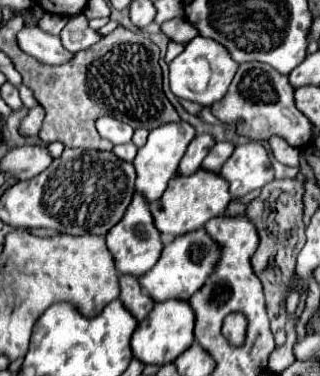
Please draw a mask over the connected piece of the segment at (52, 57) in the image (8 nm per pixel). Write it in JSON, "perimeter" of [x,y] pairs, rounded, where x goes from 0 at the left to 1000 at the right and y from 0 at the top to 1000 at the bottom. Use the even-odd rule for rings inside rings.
{"perimeter":[[[119,69],[69,74],[56,85],[56,122],[119,165],[156,176],[188,176],[194,165],[213,165],[231,149],[194,122],[181,96],[144,90]]]}

